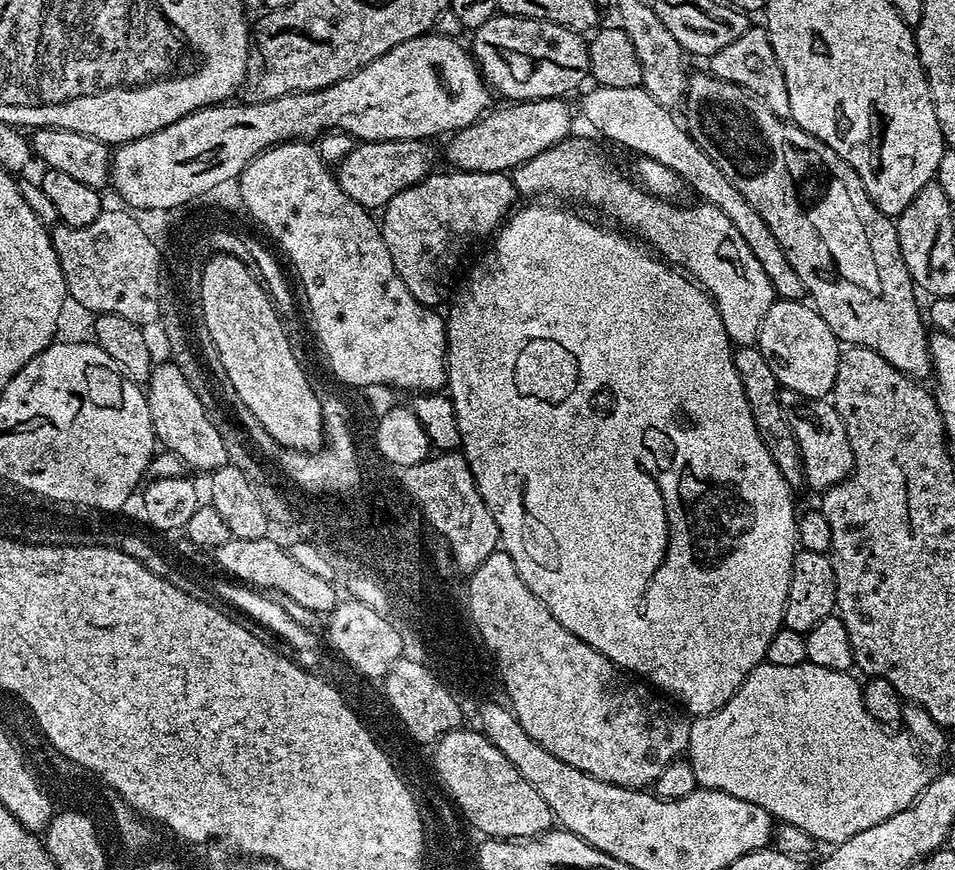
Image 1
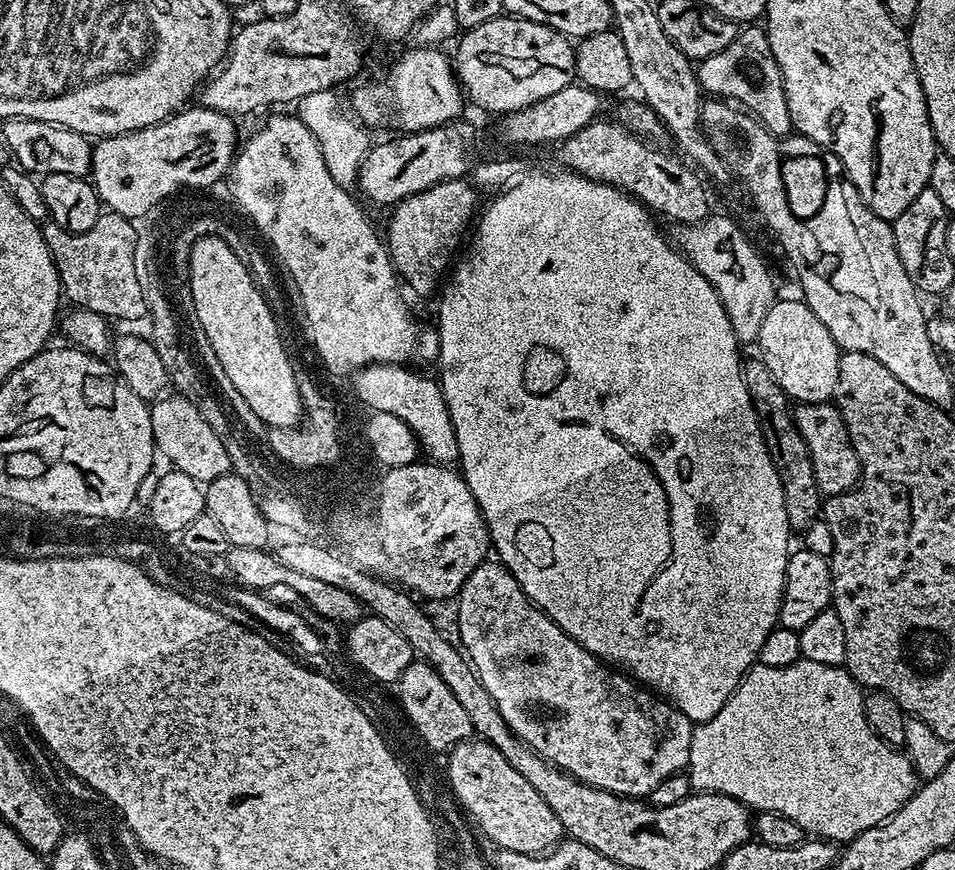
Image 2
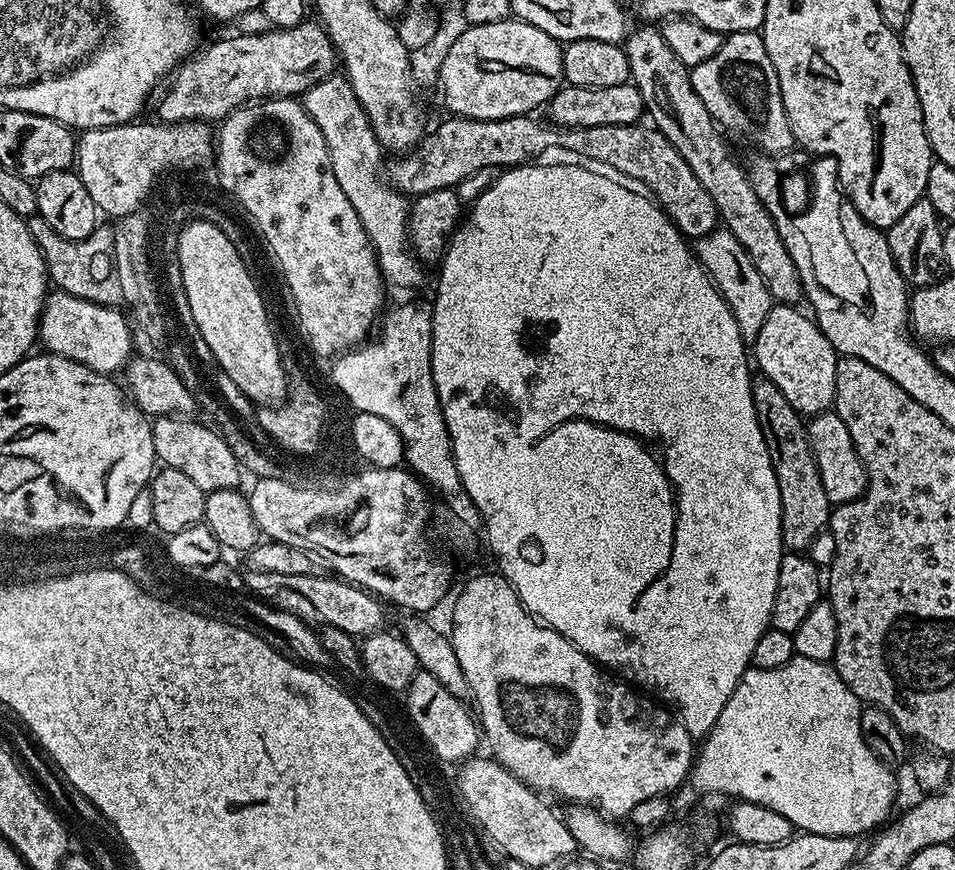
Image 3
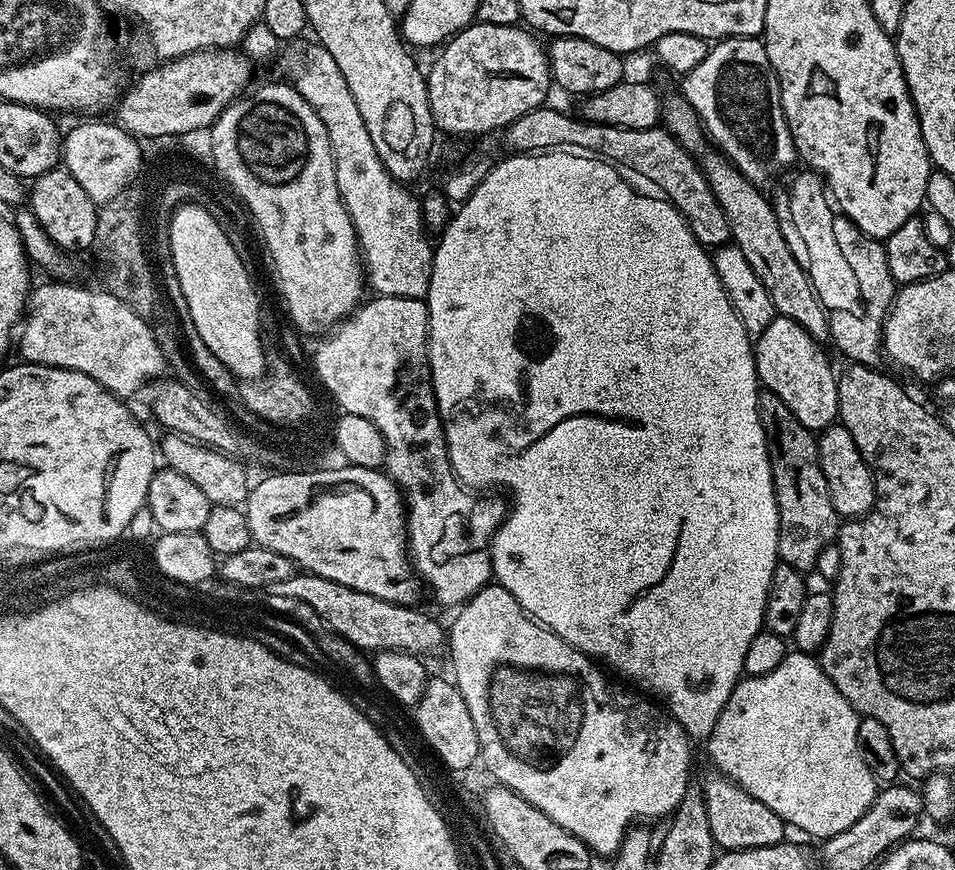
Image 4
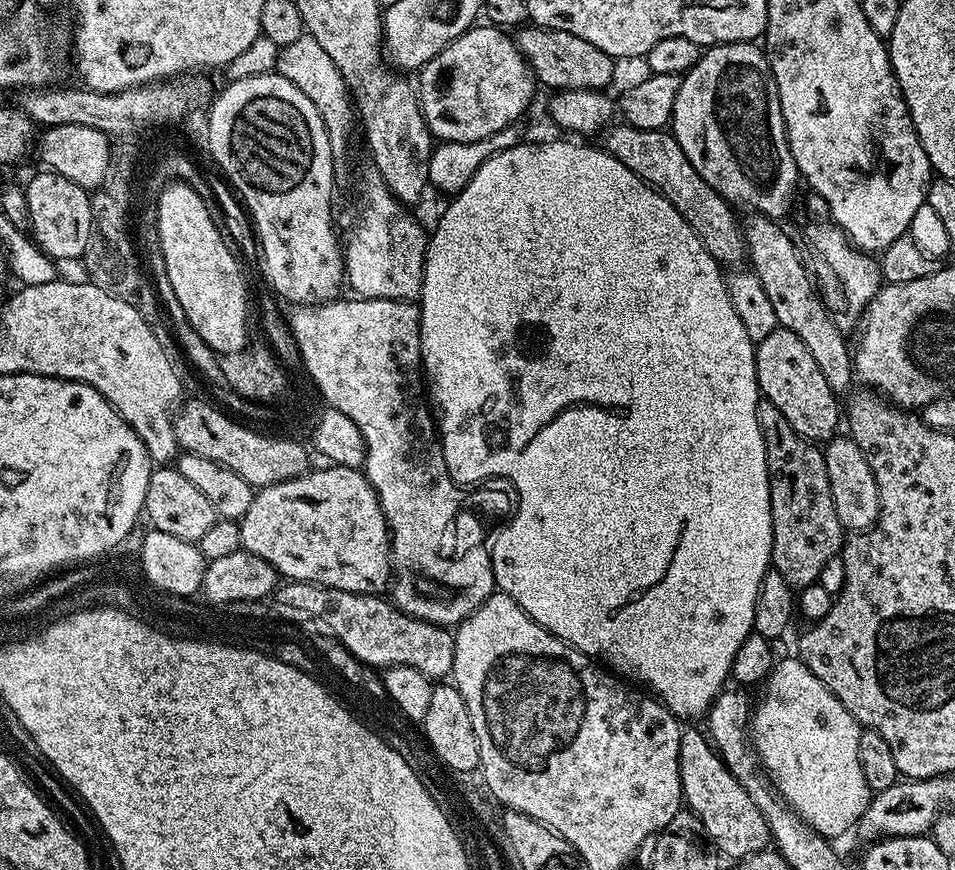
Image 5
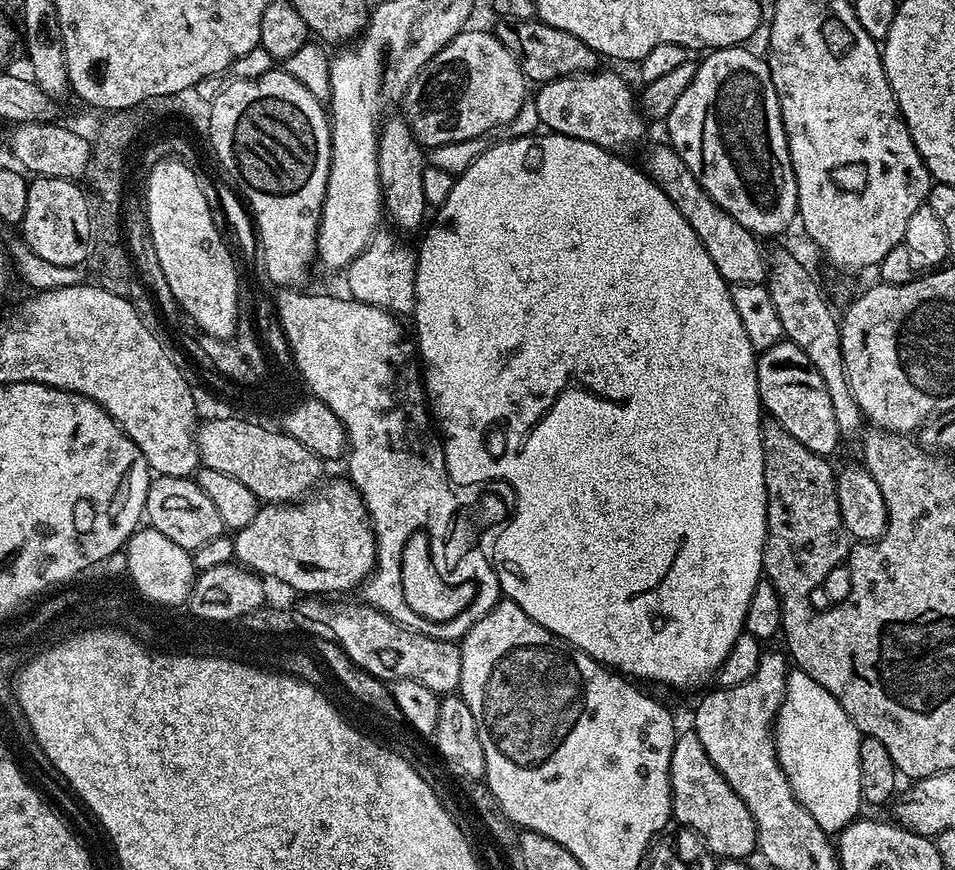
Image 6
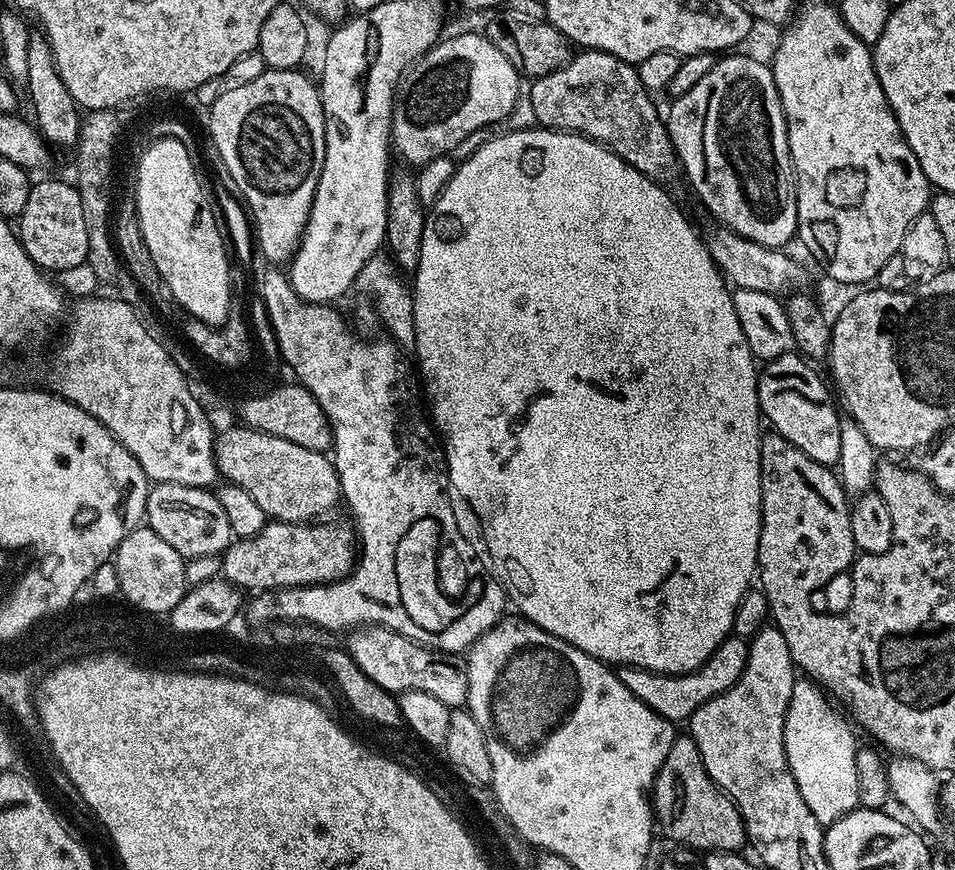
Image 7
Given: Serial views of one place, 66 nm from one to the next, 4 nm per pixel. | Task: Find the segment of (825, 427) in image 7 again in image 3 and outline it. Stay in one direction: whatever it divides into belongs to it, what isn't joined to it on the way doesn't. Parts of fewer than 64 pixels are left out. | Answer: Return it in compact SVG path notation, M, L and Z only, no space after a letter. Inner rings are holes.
M773 303L770 314L766 314L766 322L762 322L762 330L756 332L754 364L774 386L778 386L778 390L782 390L782 394L786 394L786 402L790 402L796 412L811 418L833 407L838 353L832 349L815 319L807 311L800 310L791 304Z

